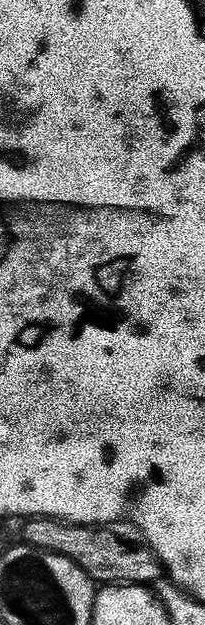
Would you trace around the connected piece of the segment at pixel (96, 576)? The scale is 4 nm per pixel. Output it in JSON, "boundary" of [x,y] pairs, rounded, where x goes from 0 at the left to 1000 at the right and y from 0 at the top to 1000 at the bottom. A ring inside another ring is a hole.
{"boundary":[[[137,829],[102,837],[122,872],[180,880],[259,880],[341,893],[478,934],[751,934],[800,918],[800,907],[751,882],[712,872],[649,840],[580,832],[551,840],[366,842],[322,840],[283,829]]]}

